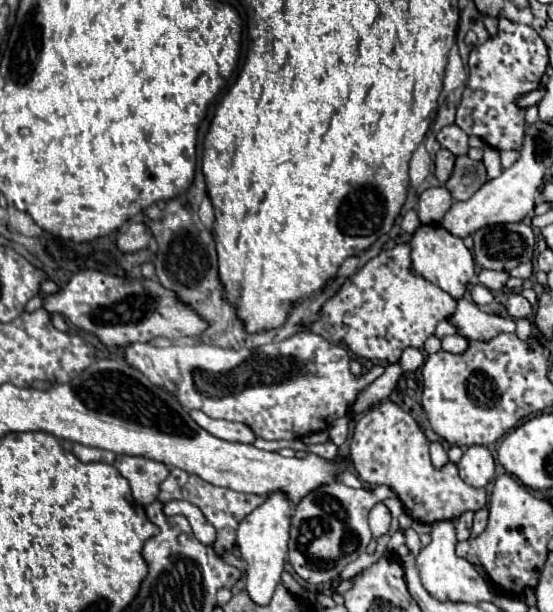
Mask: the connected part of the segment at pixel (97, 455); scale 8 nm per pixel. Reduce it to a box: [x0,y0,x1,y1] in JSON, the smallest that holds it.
[72,443,116,463]

